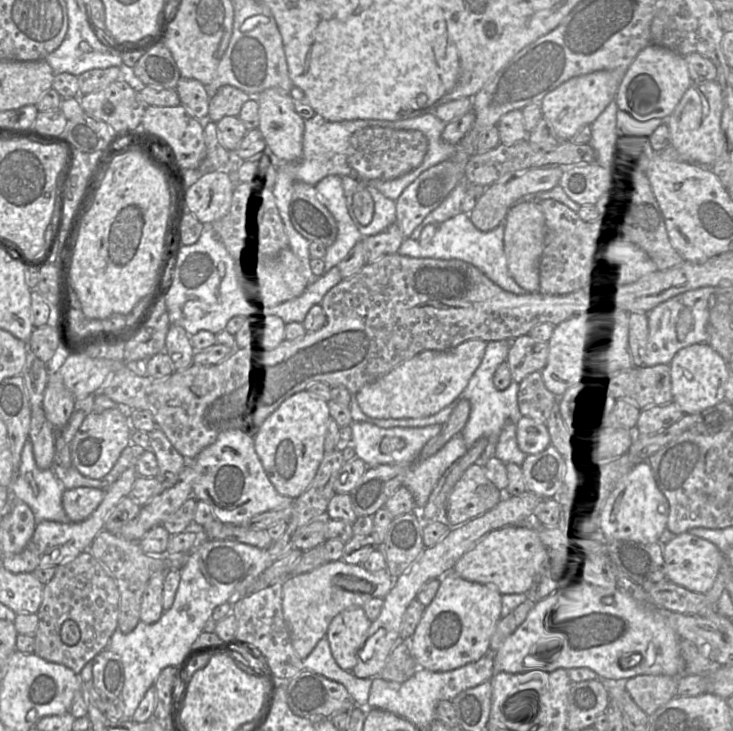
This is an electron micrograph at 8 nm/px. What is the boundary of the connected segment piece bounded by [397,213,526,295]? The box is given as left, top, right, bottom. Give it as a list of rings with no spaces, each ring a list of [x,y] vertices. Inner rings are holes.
[[[460,213],[437,225],[431,242],[422,246],[419,240],[405,238],[401,243],[398,254],[413,258],[458,259],[477,267],[492,282],[503,290],[522,295],[526,291],[521,288],[510,275],[504,254],[504,223],[491,231],[482,232],[471,222],[469,215]]]

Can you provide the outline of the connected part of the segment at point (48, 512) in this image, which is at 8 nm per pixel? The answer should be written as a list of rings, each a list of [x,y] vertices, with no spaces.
[[[29,439],[22,449],[20,465],[10,490],[14,500],[29,506],[37,523],[70,522],[62,507],[62,495],[65,488],[52,468],[42,470],[37,467],[33,456],[33,446]]]

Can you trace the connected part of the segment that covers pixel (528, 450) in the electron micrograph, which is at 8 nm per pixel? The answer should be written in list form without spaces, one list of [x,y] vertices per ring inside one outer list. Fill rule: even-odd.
[[[523,416],[517,423],[516,436],[520,450],[527,455],[538,454],[551,445],[546,424],[527,416]]]

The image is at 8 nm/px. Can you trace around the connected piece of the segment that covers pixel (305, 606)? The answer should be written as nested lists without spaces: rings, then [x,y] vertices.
[[[341,560],[327,561],[309,572],[283,579],[282,610],[298,657],[303,660],[312,652],[320,639],[327,635],[328,627],[336,615],[349,608],[363,607],[372,598],[384,598],[392,586],[393,579],[387,569],[370,572],[360,564],[349,564]]]

